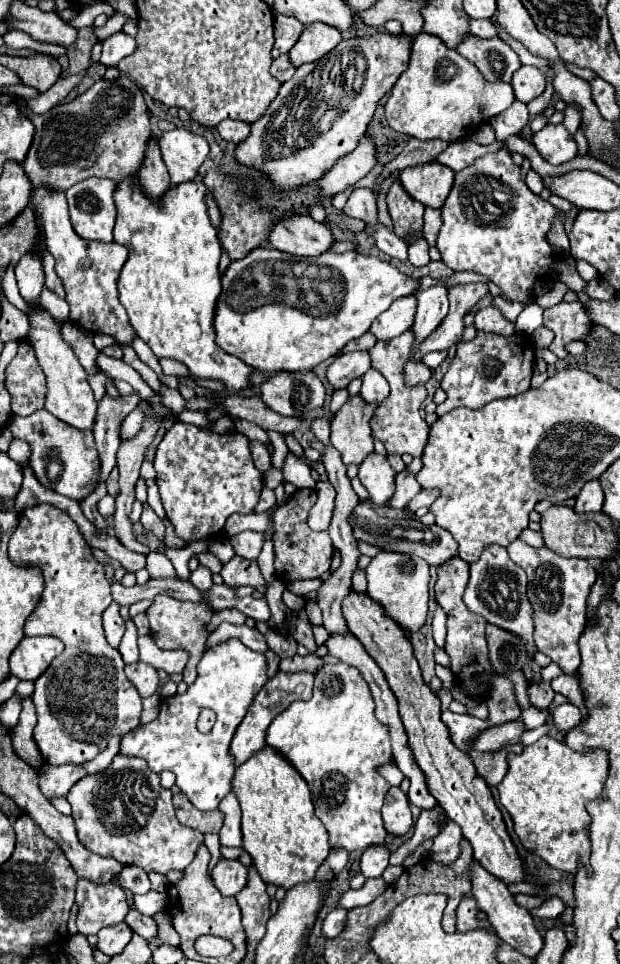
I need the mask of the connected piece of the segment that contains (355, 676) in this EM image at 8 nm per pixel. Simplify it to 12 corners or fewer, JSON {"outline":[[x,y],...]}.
{"outline":[[352,665],[266,731],[330,849],[384,843],[388,727]]}

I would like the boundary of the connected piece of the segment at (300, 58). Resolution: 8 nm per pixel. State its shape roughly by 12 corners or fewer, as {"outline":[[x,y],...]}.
{"outline":[[324,23],[306,25],[288,51],[300,67],[332,51],[342,33]]}

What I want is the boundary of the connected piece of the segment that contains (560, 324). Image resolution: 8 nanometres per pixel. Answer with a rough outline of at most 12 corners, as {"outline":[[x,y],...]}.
{"outline":[[580,301],[544,311],[544,327],[556,335],[550,345],[558,359],[564,347],[586,337],[590,319]]}

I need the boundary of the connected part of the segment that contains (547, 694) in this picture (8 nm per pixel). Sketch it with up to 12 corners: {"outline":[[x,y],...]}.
{"outline":[[532,683],[532,707],[548,709],[554,699],[550,683]]}

